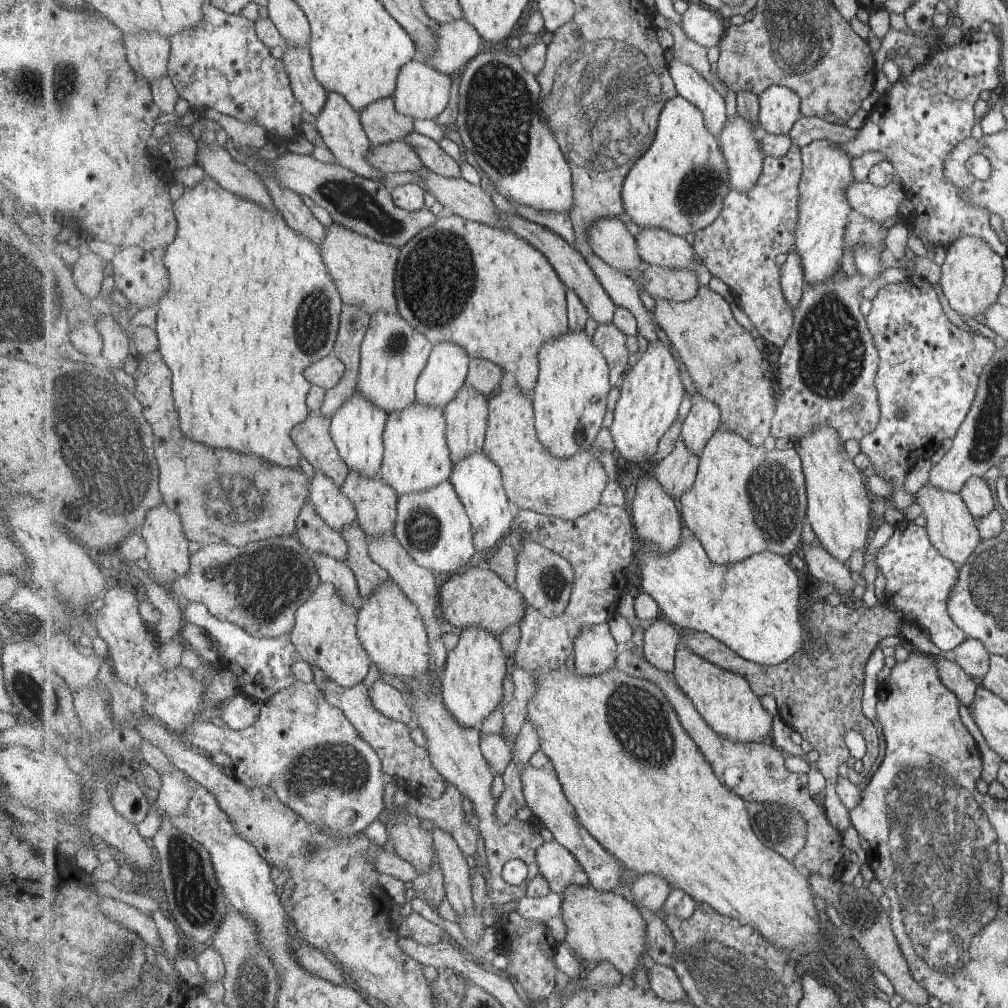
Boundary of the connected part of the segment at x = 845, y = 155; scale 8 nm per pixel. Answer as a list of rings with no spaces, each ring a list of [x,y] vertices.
[[[819,139],[802,148],[802,157],[805,162],[804,173],[800,186],[800,219],[796,231],[794,250],[802,258],[802,265],[806,276],[806,284],[814,285],[833,278],[841,266],[846,246],[846,228],[855,214],[850,200],[848,189],[854,184],[854,158],[841,145],[829,139]]]

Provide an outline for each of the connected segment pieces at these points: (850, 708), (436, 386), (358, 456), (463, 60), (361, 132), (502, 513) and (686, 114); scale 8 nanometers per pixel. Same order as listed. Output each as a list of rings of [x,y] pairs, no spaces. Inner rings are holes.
[[[815,600],[809,610],[802,618],[802,627],[805,632],[827,632],[827,626],[831,622],[831,632],[843,632],[843,662],[841,668],[835,664],[833,656],[835,652],[827,650],[827,656],[815,652],[813,642],[806,648],[801,649],[797,654],[788,658],[778,665],[760,665],[759,663],[748,661],[724,642],[717,640],[714,636],[701,631],[682,631],[683,642],[692,651],[695,651],[703,658],[709,659],[717,666],[728,671],[734,671],[743,675],[750,683],[755,694],[767,696],[770,694],[777,700],[777,712],[781,712],[781,717],[791,728],[799,732],[804,740],[809,742],[813,749],[819,752],[819,762],[817,768],[825,774],[829,780],[826,786],[825,807],[830,823],[842,833],[851,825],[850,810],[845,806],[837,792],[839,778],[839,762],[847,762],[851,758],[851,752],[845,744],[845,736],[851,730],[861,730],[871,744],[879,748],[879,730],[871,719],[867,720],[863,710],[863,697],[866,688],[866,666],[870,658],[874,656],[877,644],[887,638],[887,636],[899,636],[902,614],[899,611],[890,609],[885,600],[877,601],[873,606],[861,605],[858,608],[851,608],[847,604],[841,603],[836,606],[829,605],[825,600]],[[835,676],[837,676],[837,714],[835,714],[835,694],[831,692],[831,686],[835,686]]]
[[[443,341],[434,345],[430,361],[418,380],[416,400],[446,408],[465,384],[470,362],[469,351],[459,343]]]
[[[358,388],[355,394],[335,412],[331,432],[350,472],[357,471],[369,478],[379,476],[386,450],[384,437],[388,416],[383,407],[377,406],[370,398],[359,393]]]
[[[459,19],[440,24],[438,30],[438,46],[433,53],[420,57],[440,73],[449,75],[463,72],[483,46],[483,37],[473,23],[467,19]]]
[[[328,91],[327,102],[315,124],[324,138],[325,146],[335,156],[336,162],[365,178],[381,180],[382,173],[374,169],[366,159],[367,151],[370,149],[372,142],[363,126],[362,116],[342,94],[337,91]]]
[[[483,451],[470,454],[470,457],[460,460],[450,476],[459,498],[466,506],[473,524],[474,539],[477,550],[484,556],[490,552],[489,548],[497,546],[499,540],[505,540],[506,535],[513,529],[514,518],[509,510],[509,496],[504,486],[502,468],[493,462]]]
[[[681,95],[673,97],[662,110],[658,124],[658,134],[654,145],[637,160],[630,170],[622,190],[624,210],[641,229],[667,229],[675,234],[697,233],[718,220],[726,205],[726,196],[731,192],[730,166],[722,149],[719,137],[716,137],[706,125],[703,111]]]

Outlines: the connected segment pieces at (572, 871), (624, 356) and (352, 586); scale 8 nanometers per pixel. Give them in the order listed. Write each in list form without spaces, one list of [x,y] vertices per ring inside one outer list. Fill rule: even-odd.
[[[555,838],[543,843],[536,854],[539,870],[547,879],[553,893],[565,894],[571,885],[585,886],[590,878],[579,859]]]
[[[614,322],[598,325],[594,332],[594,341],[602,348],[610,364],[610,383],[620,388],[625,381],[625,370],[629,367],[629,358],[633,357],[627,348],[627,333]]]
[[[312,553],[320,580],[323,583],[334,584],[347,604],[355,605],[359,610],[362,607],[363,598],[360,596],[358,580],[353,569],[341,559],[323,553]]]

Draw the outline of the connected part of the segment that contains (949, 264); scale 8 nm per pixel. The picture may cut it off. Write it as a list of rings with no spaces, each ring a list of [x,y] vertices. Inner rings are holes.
[[[965,235],[945,249],[938,285],[945,300],[948,300],[948,305],[959,317],[973,318],[977,314],[984,314],[990,304],[997,302],[1001,282],[1003,282],[1001,258],[982,238]]]

